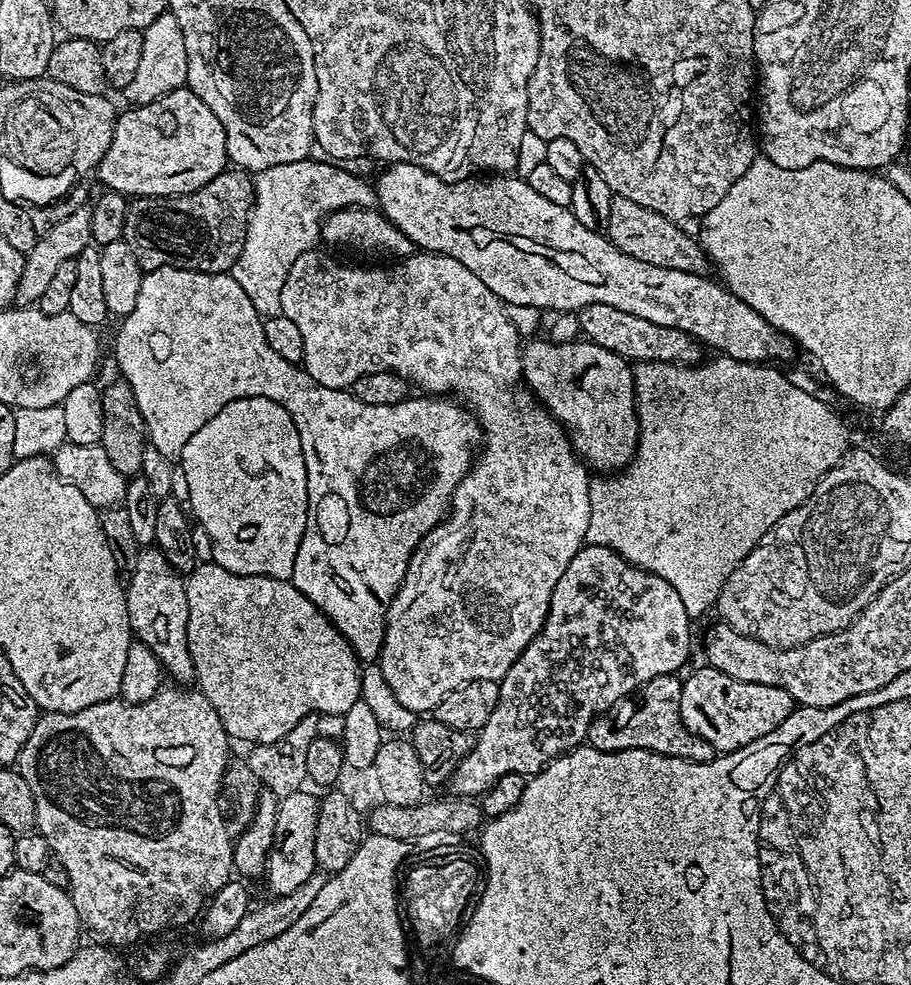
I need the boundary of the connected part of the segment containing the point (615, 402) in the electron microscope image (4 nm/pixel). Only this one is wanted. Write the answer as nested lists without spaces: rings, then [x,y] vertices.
[[[532,338],[522,348],[522,376],[527,387],[538,397],[555,420],[570,433],[573,448],[586,461],[589,469],[600,474],[622,470],[636,453],[636,439],[640,436],[640,423],[636,420],[636,386],[629,361],[597,344],[577,338],[571,344],[554,344],[551,339]]]

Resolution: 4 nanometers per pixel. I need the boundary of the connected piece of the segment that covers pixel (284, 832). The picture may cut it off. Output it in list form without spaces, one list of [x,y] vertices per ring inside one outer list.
[[[301,790],[283,797],[278,806],[278,822],[274,826],[274,840],[268,851],[268,867],[266,881],[273,897],[290,894],[306,878],[310,878],[317,871],[314,858],[314,830],[318,826],[320,806],[317,797],[311,796],[308,790]]]

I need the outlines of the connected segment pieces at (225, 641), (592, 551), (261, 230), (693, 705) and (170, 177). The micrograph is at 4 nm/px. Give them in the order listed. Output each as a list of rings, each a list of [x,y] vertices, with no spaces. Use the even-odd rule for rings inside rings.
[[[197,563],[196,569],[187,573],[186,580],[184,589],[186,598],[190,602],[188,645],[190,646],[190,658],[194,662],[196,671],[195,683],[198,685],[200,693],[210,702],[210,706],[214,706],[218,718],[222,718],[222,726],[233,741],[245,740],[248,746],[278,742],[278,738],[290,734],[290,730],[294,730],[294,726],[298,726],[298,722],[302,722],[302,718],[313,714],[343,716],[346,710],[350,710],[350,706],[354,706],[354,702],[361,699],[362,664],[357,660],[355,652],[348,644],[348,639],[320,613],[318,606],[314,606],[314,602],[310,602],[310,598],[306,598],[306,594],[299,592],[289,581],[275,580],[265,576],[239,576],[230,570],[222,570],[222,566],[214,563]]]
[[[585,543],[584,547],[578,550],[578,554],[574,554],[570,566],[566,566],[566,574],[558,578],[558,586],[554,586],[552,591],[548,613],[540,632],[532,639],[530,646],[522,650],[514,666],[510,666],[510,670],[506,670],[506,674],[498,682],[500,697],[494,706],[494,714],[490,714],[486,726],[482,726],[479,732],[475,733],[471,750],[460,759],[458,766],[452,772],[450,788],[456,791],[453,793],[460,798],[479,798],[484,795],[487,788],[494,786],[494,782],[498,782],[498,778],[502,778],[502,774],[522,774],[525,778],[531,778],[541,772],[550,761],[558,759],[562,753],[581,747],[588,739],[590,722],[594,722],[596,716],[613,708],[618,701],[629,699],[642,685],[650,682],[650,678],[671,676],[681,671],[679,668],[687,662],[688,651],[692,648],[692,632],[688,629],[688,623],[690,617],[686,608],[682,606],[682,600],[661,576],[635,568],[633,564],[626,562],[617,552],[606,546]]]
[[[309,158],[270,166],[270,170],[255,173],[254,199],[252,212],[248,215],[246,238],[242,254],[238,254],[230,275],[242,290],[246,290],[246,298],[254,302],[254,310],[258,310],[261,317],[281,315],[286,274],[290,274],[290,266],[294,266],[298,257],[317,247],[318,229],[325,216],[339,208],[377,207],[375,187],[344,168],[347,167],[324,158],[320,161]]]
[[[707,666],[683,677],[680,685],[680,720],[698,738],[710,742],[717,753],[736,752],[750,742],[770,734],[794,711],[794,701],[778,686],[762,686],[754,682],[738,682],[730,674],[722,674]]]
[[[187,86],[166,94],[161,100],[138,104],[127,110],[129,112],[121,111],[117,115],[112,145],[100,159],[98,177],[107,191],[121,192],[129,198],[181,196],[206,186],[210,178],[229,167],[226,130],[222,130],[222,122],[218,122],[214,110],[210,110],[210,106],[206,106],[206,102],[202,102],[202,98]]]

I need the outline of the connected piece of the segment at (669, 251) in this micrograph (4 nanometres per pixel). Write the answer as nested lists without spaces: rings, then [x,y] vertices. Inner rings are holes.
[[[613,195],[606,235],[617,250],[630,254],[630,258],[638,258],[638,262],[699,274],[705,271],[706,257],[697,237],[687,236],[677,221],[662,218],[662,214],[654,214],[652,210],[638,206],[638,202],[630,202],[630,198]]]

